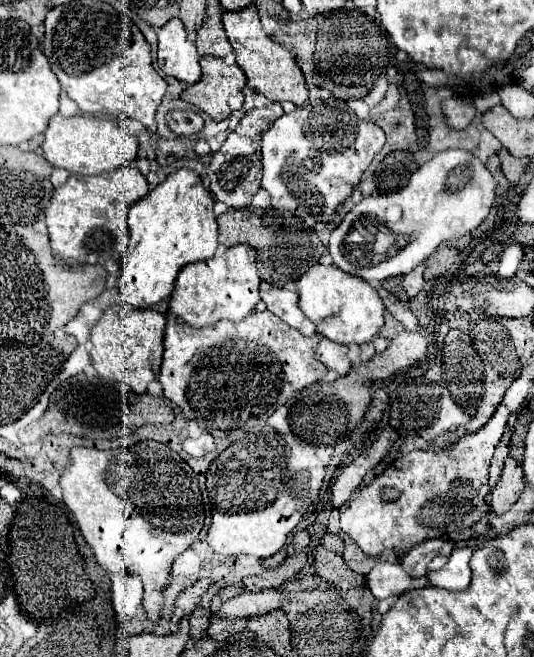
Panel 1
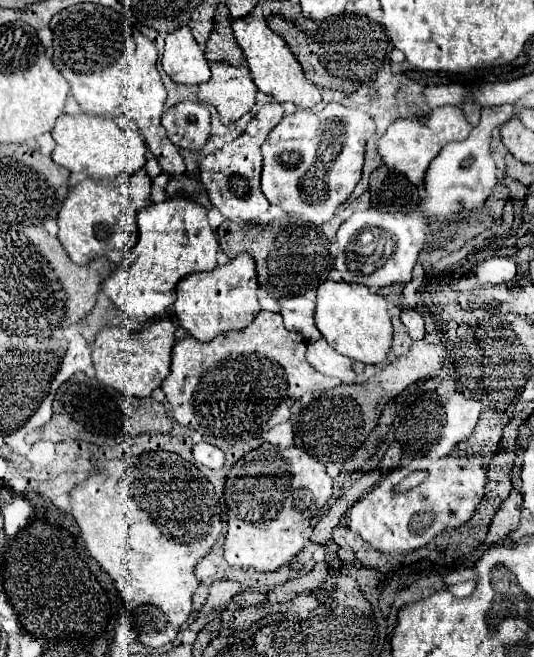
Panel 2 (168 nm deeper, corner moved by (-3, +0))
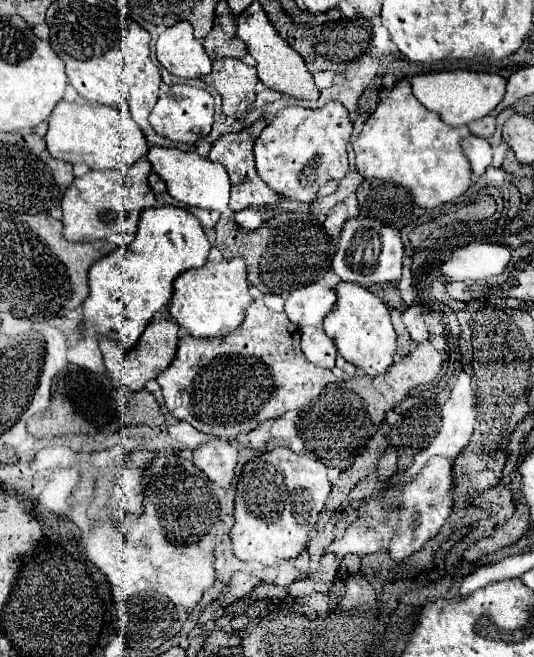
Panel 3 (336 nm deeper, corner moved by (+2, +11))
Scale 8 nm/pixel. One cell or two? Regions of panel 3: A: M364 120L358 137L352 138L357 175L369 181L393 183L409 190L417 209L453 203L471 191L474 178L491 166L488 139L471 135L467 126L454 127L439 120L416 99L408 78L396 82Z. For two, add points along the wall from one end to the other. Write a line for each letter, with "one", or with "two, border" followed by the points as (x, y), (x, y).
A: two, border (471, 135), (468, 135), (460, 144), (470, 164), (472, 175)

